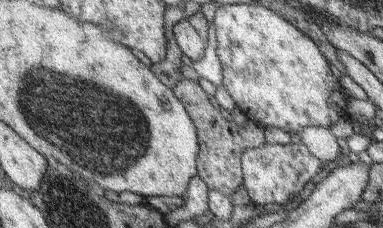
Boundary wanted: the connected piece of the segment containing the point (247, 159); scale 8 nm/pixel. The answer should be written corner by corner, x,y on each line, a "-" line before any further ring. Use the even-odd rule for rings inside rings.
265,143
254,149
247,149
240,156
241,185
247,186
256,201
268,200
271,204
284,204
296,192
300,192
312,177
320,172
318,161
302,144
289,143
274,145

